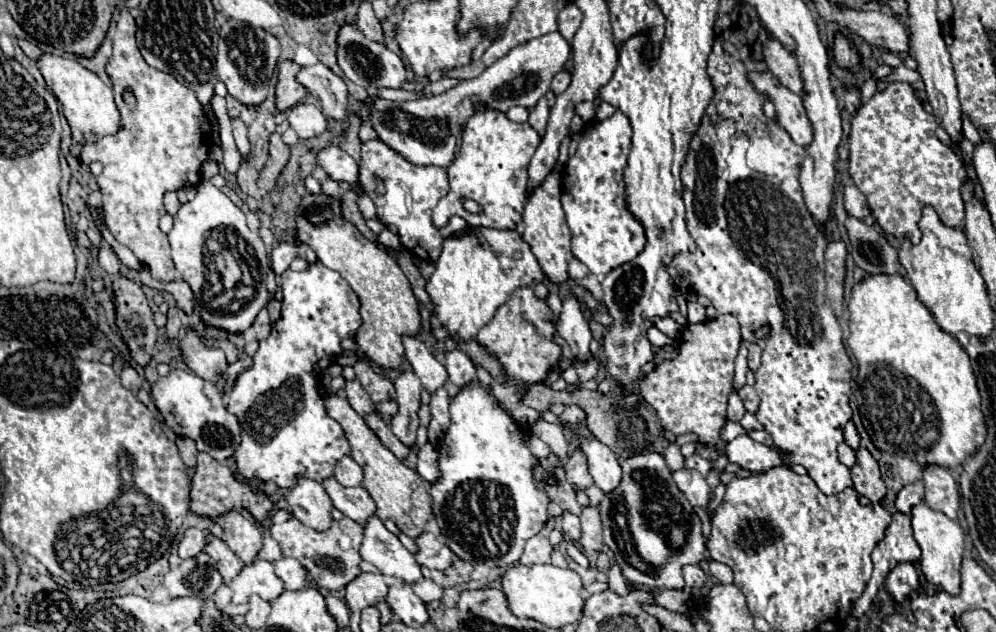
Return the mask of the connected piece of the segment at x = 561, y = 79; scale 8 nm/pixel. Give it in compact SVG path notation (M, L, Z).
M561 70L557 72L557 76L553 76L553 84L551 84L551 90L555 94L561 94L563 90L567 90L567 86L571 84L571 74L567 70Z

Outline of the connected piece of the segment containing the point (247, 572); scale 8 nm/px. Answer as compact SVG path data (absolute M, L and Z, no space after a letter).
M255 560L253 564L243 566L243 570L227 586L233 592L233 604L245 604L253 594L273 602L283 592L283 582L275 576L273 564L265 560Z

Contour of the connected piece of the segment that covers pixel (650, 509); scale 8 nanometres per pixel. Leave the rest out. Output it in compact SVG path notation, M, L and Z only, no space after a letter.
M647 452L621 460L623 478L599 504L603 542L613 550L625 580L647 588L683 590L683 564L701 562L705 540L701 520L683 492L675 486L663 454Z

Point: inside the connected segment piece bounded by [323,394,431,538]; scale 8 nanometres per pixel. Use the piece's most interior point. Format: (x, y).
(400, 496)

